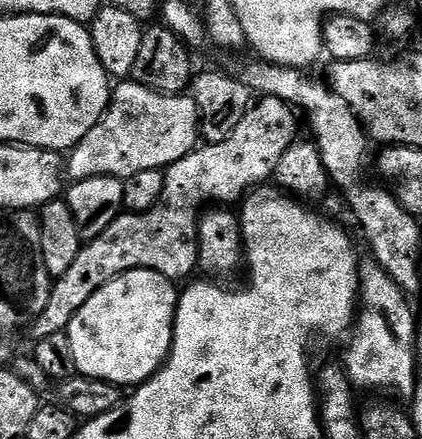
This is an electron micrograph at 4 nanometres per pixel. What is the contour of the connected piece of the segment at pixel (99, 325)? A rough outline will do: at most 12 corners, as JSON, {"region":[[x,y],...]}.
{"region":[[130,270],[65,331],[76,371],[120,388],[163,368],[176,283]]}

